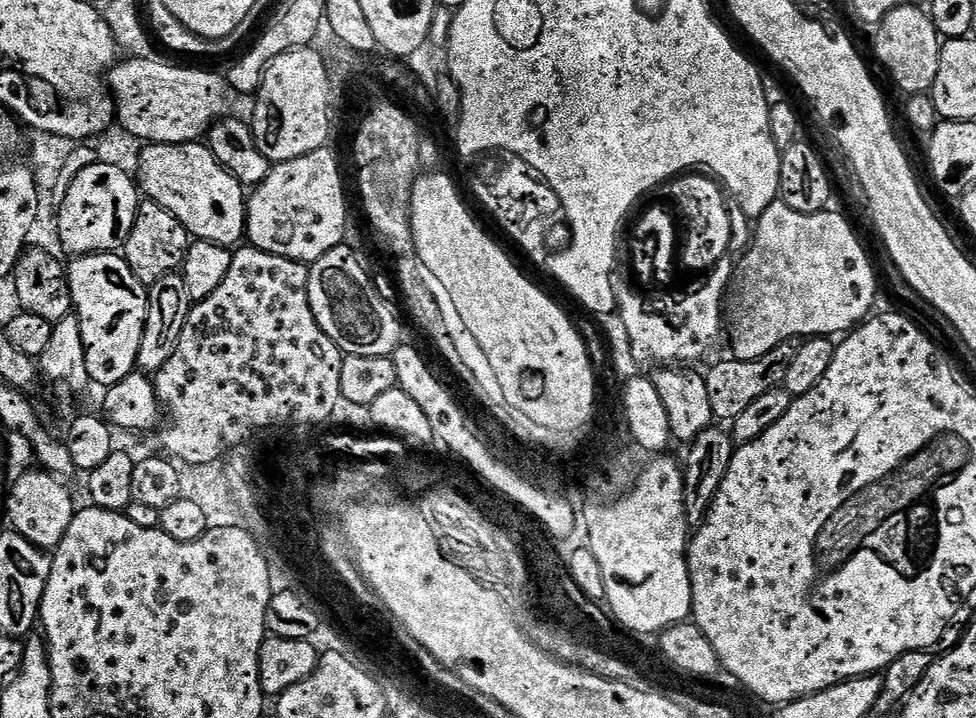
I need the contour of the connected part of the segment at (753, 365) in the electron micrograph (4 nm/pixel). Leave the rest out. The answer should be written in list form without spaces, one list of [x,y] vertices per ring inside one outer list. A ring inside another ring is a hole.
[[[783,340],[770,354],[762,354],[762,358],[753,360],[738,360],[727,358],[720,360],[704,376],[706,391],[710,396],[710,408],[717,421],[731,422],[742,414],[742,410],[750,407],[750,402],[755,402],[759,396],[766,394],[766,390],[774,390],[781,387],[786,378],[786,370],[794,358],[797,345],[791,340]]]

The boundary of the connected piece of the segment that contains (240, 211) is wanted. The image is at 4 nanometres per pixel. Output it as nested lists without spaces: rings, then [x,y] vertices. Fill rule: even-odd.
[[[203,143],[148,144],[141,154],[138,184],[143,195],[170,210],[189,237],[231,249],[246,236],[246,188],[218,163]]]

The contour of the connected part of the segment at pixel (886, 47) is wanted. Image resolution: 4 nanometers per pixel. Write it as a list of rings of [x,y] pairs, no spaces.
[[[915,3],[910,6],[898,6],[898,10],[890,10],[886,18],[875,29],[876,56],[880,64],[892,75],[892,80],[905,94],[931,93],[932,83],[938,75],[939,54],[942,43],[940,31],[934,26],[931,15],[924,12]]]

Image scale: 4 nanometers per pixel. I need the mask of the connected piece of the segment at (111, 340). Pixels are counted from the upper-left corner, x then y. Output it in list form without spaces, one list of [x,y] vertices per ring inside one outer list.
[[[97,252],[94,256],[77,256],[71,263],[67,265],[68,285],[74,314],[82,326],[88,378],[107,390],[137,371],[139,347],[147,329],[149,289],[134,278],[134,270],[120,254]]]

